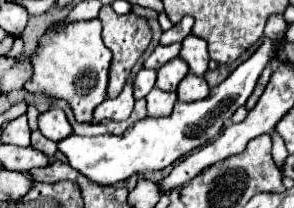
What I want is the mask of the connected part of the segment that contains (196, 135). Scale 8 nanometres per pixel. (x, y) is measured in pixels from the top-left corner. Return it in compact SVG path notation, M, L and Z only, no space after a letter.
M264 40L258 50L242 62L220 86L210 90L210 96L192 104L178 102L174 112L166 118L146 118L130 126L122 136L78 136L70 134L70 138L58 142L58 150L68 158L68 164L88 176L92 182L100 186L110 186L120 180L130 178L132 174L160 170L170 166L174 160L192 152L194 148L210 142L220 134L226 120L236 112L236 108L244 106L250 98L260 74L264 68L276 58L276 42Z

